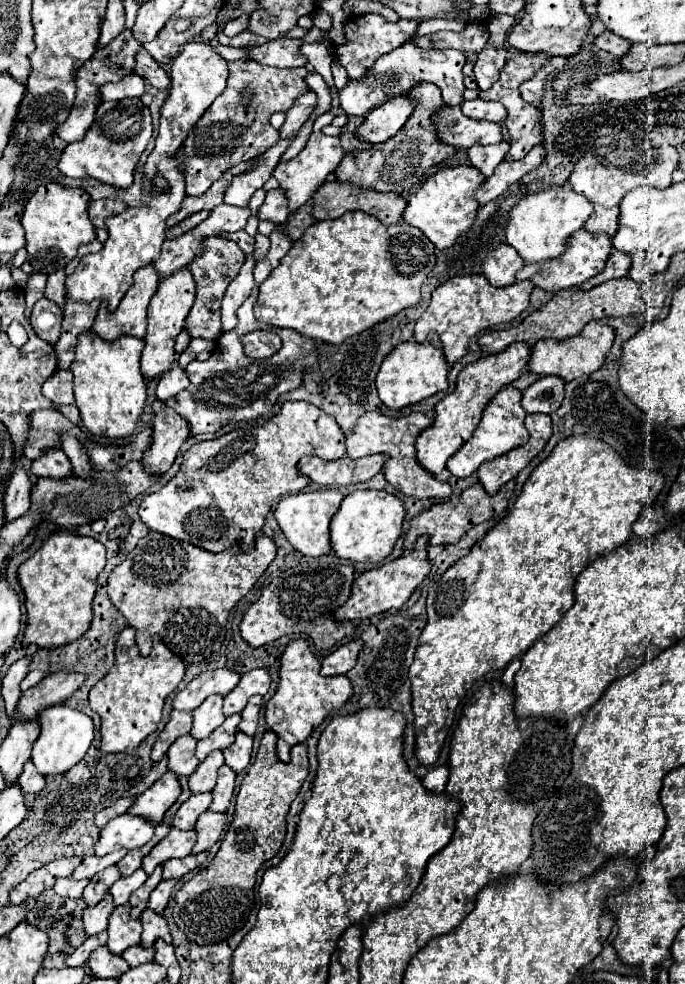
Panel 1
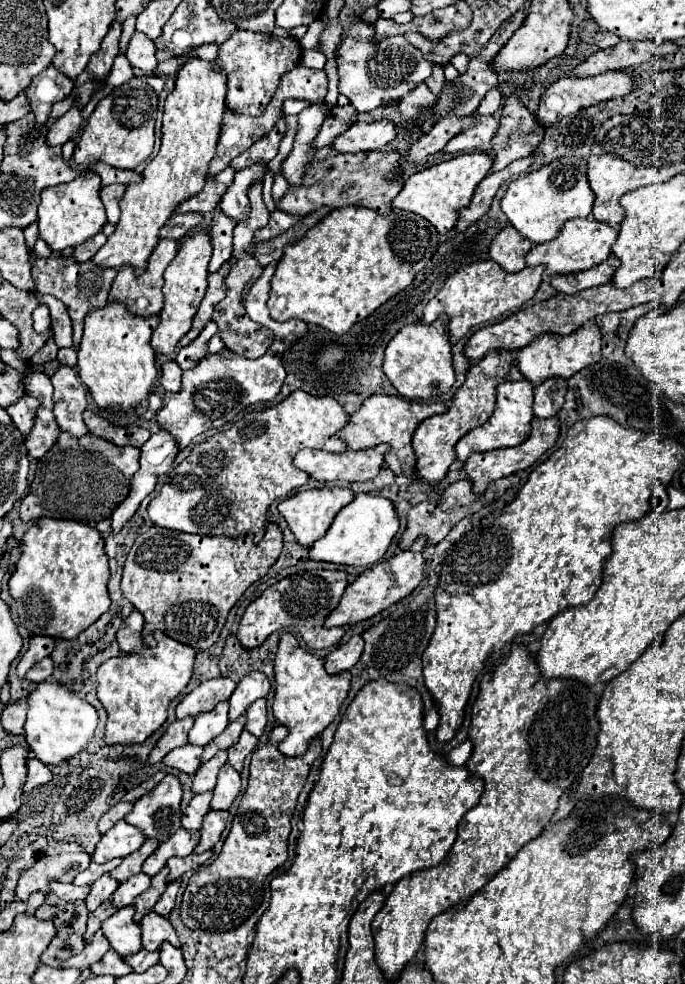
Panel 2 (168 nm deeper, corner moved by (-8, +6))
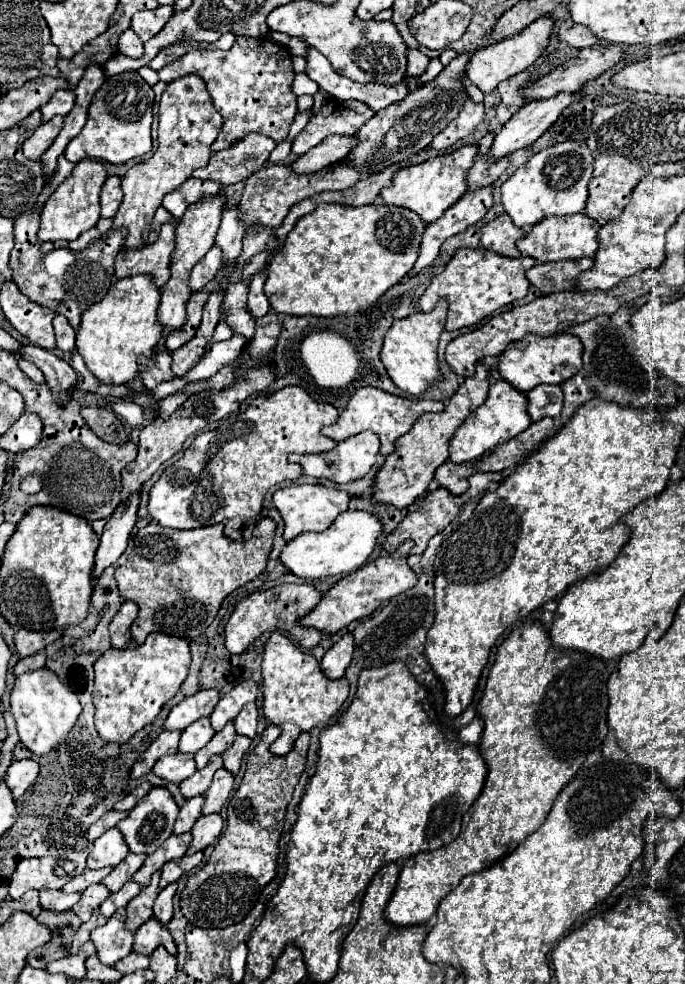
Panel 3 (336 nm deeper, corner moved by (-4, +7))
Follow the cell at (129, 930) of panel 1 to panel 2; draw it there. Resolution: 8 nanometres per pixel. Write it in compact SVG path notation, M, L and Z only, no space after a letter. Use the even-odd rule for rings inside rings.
M123 907L103 923L103 935L119 957L133 955L141 949L141 927L133 921L135 907Z

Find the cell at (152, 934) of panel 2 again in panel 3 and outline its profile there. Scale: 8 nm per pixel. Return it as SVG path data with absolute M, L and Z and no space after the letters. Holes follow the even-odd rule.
M149 918L137 932L135 932L135 944L133 950L137 954L151 954L155 948L165 946L169 954L177 954L177 946L173 942L171 932L161 926L157 918Z

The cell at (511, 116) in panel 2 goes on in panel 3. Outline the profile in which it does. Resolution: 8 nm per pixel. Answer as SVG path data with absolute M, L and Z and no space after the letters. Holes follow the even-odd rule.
M497 130L487 132L479 142L477 160L475 160L475 164L467 176L469 190L477 190L477 188L493 184L509 166L509 156L503 156L501 160L489 160L489 148L495 140L495 134L497 134Z

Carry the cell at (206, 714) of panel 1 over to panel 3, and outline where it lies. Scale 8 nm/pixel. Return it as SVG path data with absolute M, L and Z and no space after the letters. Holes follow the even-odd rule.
M209 718L195 720L189 728L183 730L181 740L179 740L179 752L195 754L195 752L201 750L213 736L215 736L215 730L213 730Z

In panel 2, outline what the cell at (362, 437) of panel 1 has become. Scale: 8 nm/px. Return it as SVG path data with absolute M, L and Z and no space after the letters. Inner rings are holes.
M371 395L363 401L357 413L349 417L349 423L337 433L347 443L347 449L367 449L379 443L387 443L391 447L389 453L385 453L385 461L389 469L395 475L405 475L407 479L415 479L415 455L411 449L411 439L417 429L417 425L431 417L445 413L447 405L443 403L419 403L419 401L409 401L401 397L389 397L389 395Z

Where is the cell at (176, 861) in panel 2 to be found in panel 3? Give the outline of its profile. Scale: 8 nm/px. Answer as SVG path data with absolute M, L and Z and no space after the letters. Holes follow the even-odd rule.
M173 860L173 862L167 862L161 870L161 882L159 882L159 888L165 888L167 884L171 882L177 882L181 876L183 876L185 868L181 866L179 860Z

